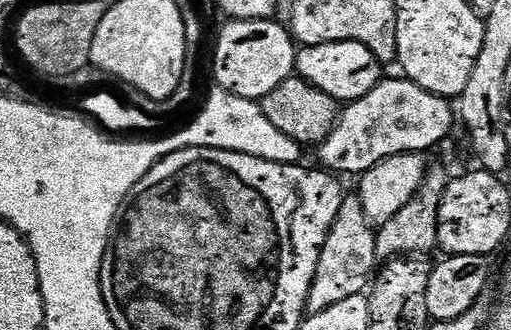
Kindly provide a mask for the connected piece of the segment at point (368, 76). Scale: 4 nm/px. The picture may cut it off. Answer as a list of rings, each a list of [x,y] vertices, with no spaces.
[[[341,41],[317,47],[300,46],[295,57],[294,74],[309,85],[321,89],[321,93],[329,93],[329,97],[346,105],[364,99],[384,78],[385,72],[382,70],[384,68],[379,58],[368,47],[353,41]]]

